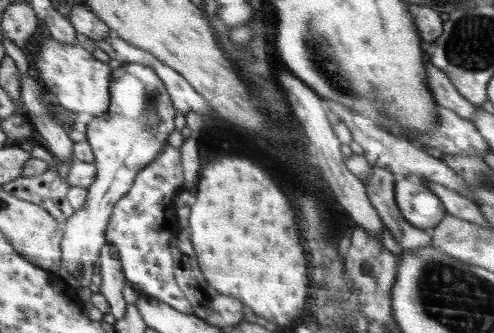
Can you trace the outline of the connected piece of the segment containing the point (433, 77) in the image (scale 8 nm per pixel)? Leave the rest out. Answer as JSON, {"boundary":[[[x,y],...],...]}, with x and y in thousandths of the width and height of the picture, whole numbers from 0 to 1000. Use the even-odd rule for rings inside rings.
{"boundary":[[[858,153],[864,177],[864,249],[885,306],[885,315],[915,330],[927,351],[951,363],[960,345],[960,318],[943,300],[911,246],[907,225],[895,216],[883,195],[868,186],[868,165]]]}

